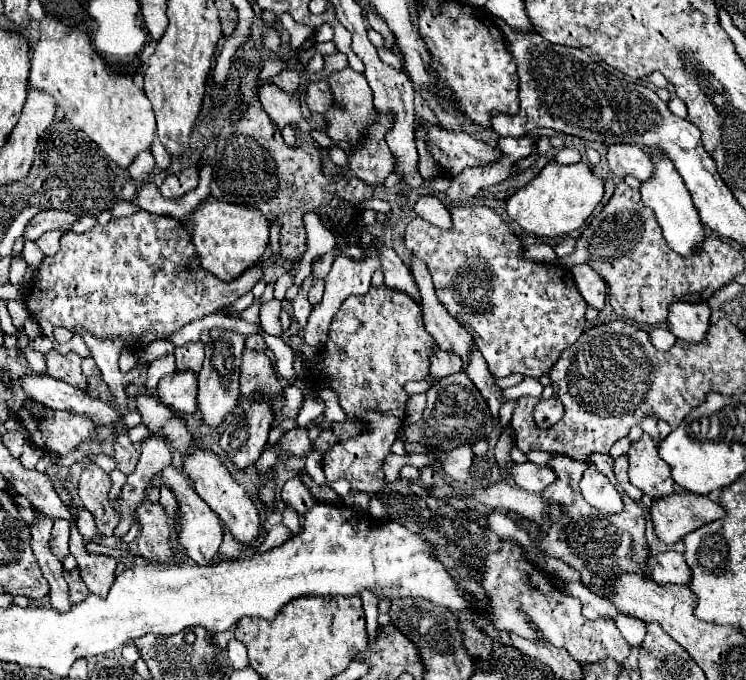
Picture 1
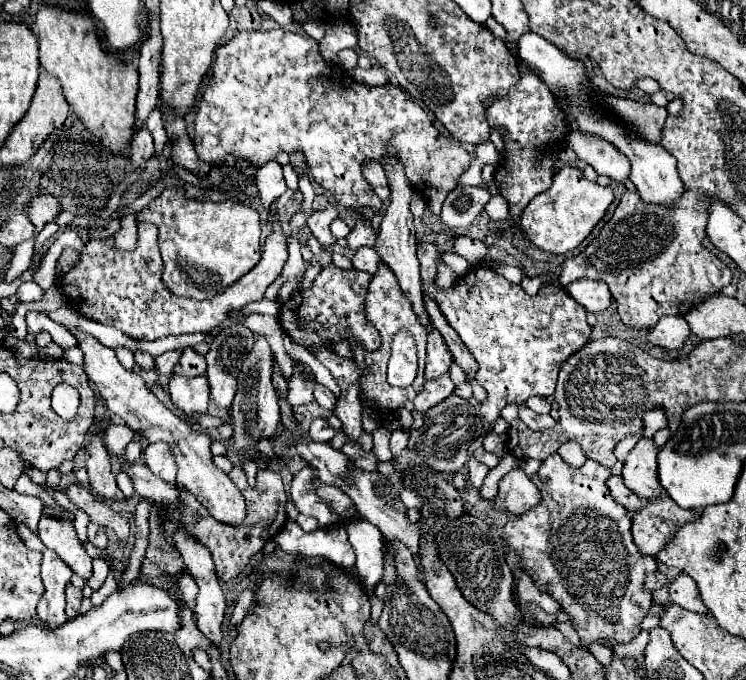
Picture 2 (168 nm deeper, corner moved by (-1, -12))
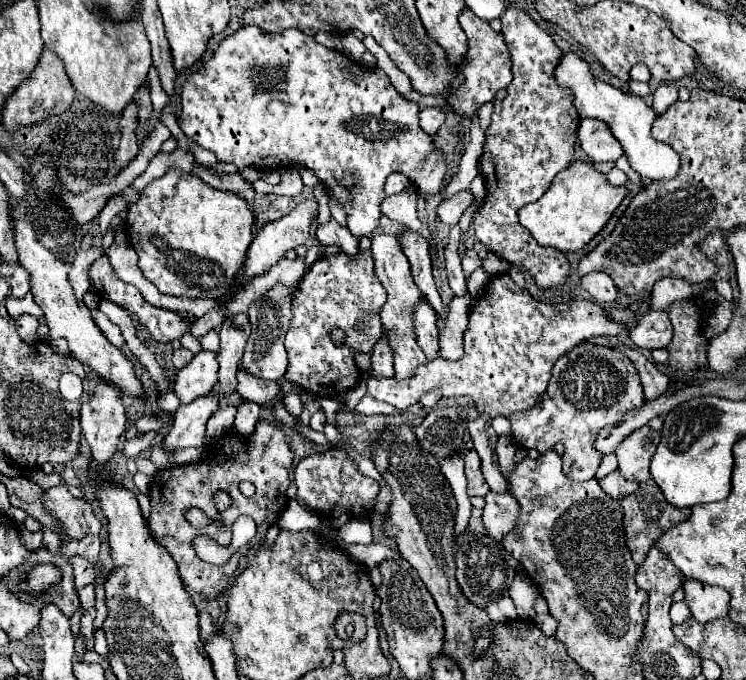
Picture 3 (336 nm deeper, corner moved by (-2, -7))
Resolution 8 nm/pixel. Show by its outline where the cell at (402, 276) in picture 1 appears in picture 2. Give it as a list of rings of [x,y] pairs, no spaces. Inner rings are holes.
[[[366,246],[358,248],[350,260],[356,270],[364,270],[368,274],[374,274],[378,270],[378,266],[382,264],[382,258],[378,256],[378,252],[374,252],[374,248],[366,248]]]

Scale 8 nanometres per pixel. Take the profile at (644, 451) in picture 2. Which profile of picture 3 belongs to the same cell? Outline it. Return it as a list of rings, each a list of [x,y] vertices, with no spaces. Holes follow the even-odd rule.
[[[647,425],[629,435],[615,451],[619,459],[619,473],[627,481],[635,481],[639,485],[647,483],[651,479],[649,463],[657,445],[659,445],[659,433]]]

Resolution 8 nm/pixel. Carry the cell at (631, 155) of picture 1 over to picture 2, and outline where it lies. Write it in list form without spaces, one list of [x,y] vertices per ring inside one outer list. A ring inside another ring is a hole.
[[[572,132],[568,136],[568,146],[576,152],[582,162],[592,166],[600,176],[610,176],[620,184],[630,176],[628,158],[604,138],[584,132]]]

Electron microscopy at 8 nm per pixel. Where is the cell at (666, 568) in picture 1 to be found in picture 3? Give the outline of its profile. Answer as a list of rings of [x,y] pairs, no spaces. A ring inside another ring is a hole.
[[[687,579],[683,583],[685,591],[685,603],[691,609],[691,615],[699,623],[707,623],[715,617],[725,617],[727,615],[727,601],[729,593],[723,591],[723,587],[711,587],[699,581]]]

